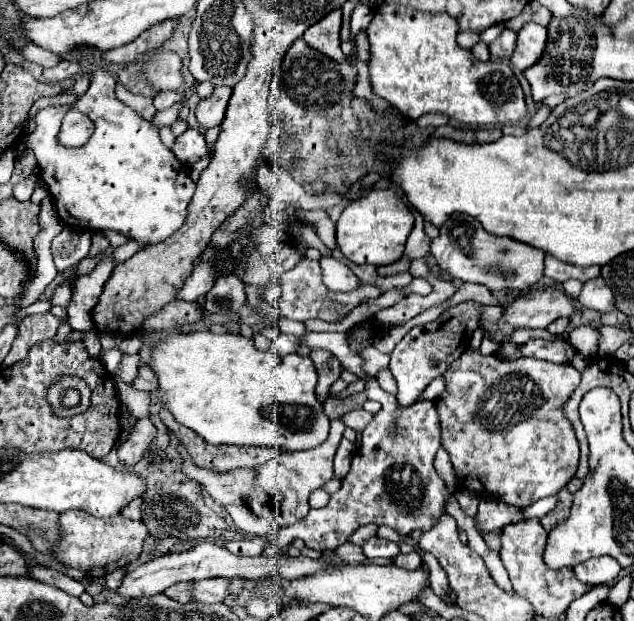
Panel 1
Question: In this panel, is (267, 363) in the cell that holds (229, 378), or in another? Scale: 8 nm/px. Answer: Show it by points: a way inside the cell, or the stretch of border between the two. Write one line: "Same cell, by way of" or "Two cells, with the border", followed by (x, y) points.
Same cell, by way of (250, 369)

